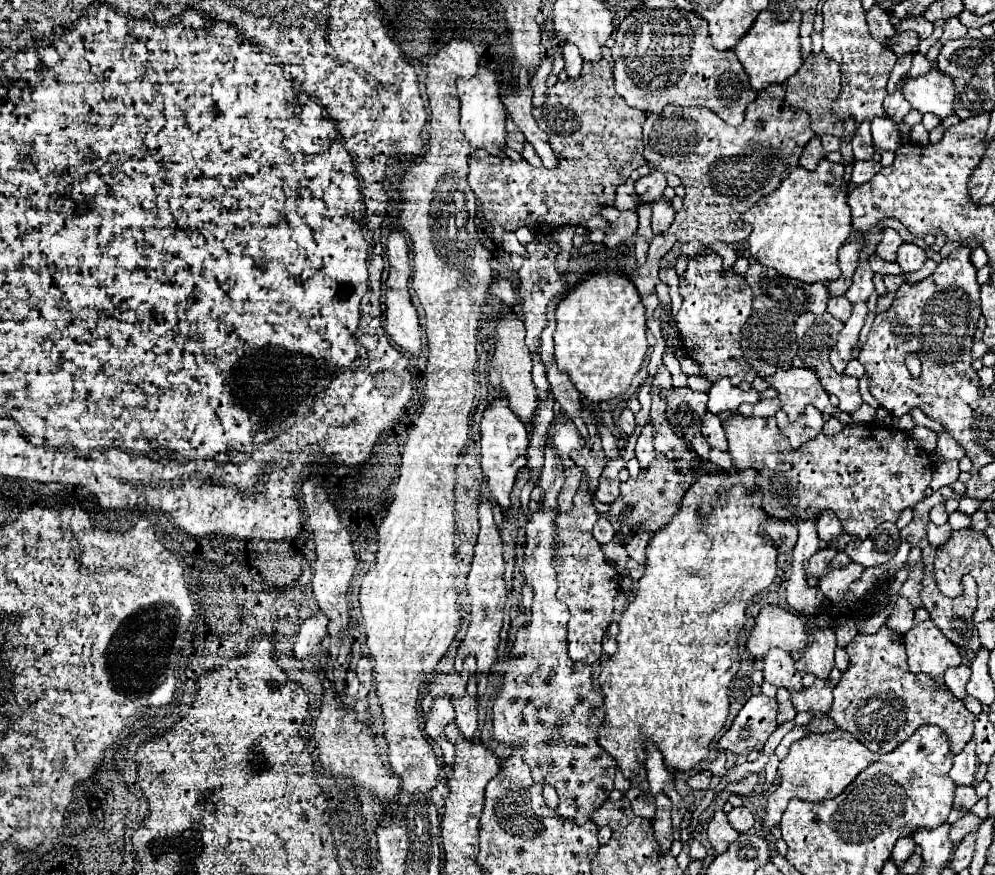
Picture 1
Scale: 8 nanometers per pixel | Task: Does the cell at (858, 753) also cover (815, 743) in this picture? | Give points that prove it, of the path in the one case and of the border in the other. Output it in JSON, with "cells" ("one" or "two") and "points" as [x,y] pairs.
{"cells":"one","points":[[834,755]]}

